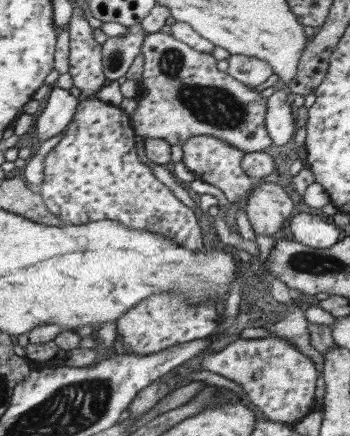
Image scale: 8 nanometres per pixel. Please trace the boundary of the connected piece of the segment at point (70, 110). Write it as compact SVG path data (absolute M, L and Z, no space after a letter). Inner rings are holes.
M55 88L41 115L35 120L38 141L43 144L66 131L79 110L78 106L77 96L73 96L69 90Z

